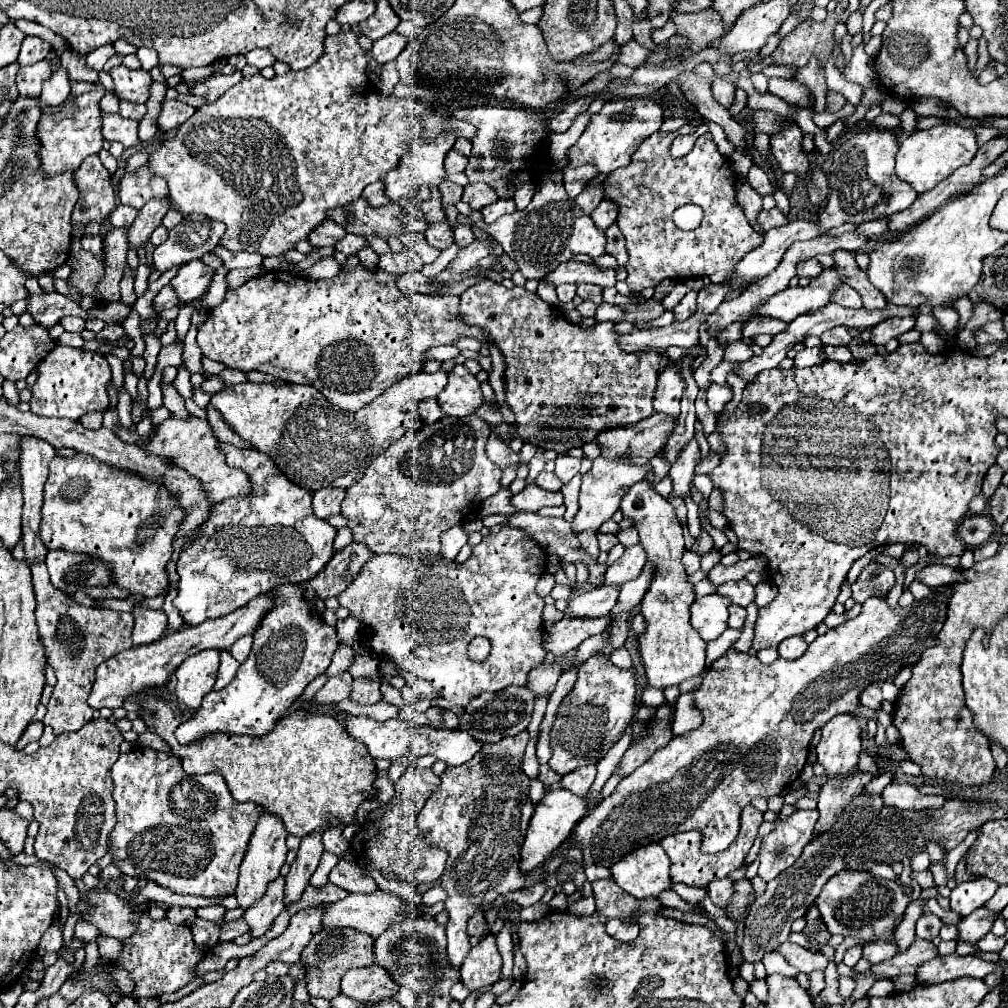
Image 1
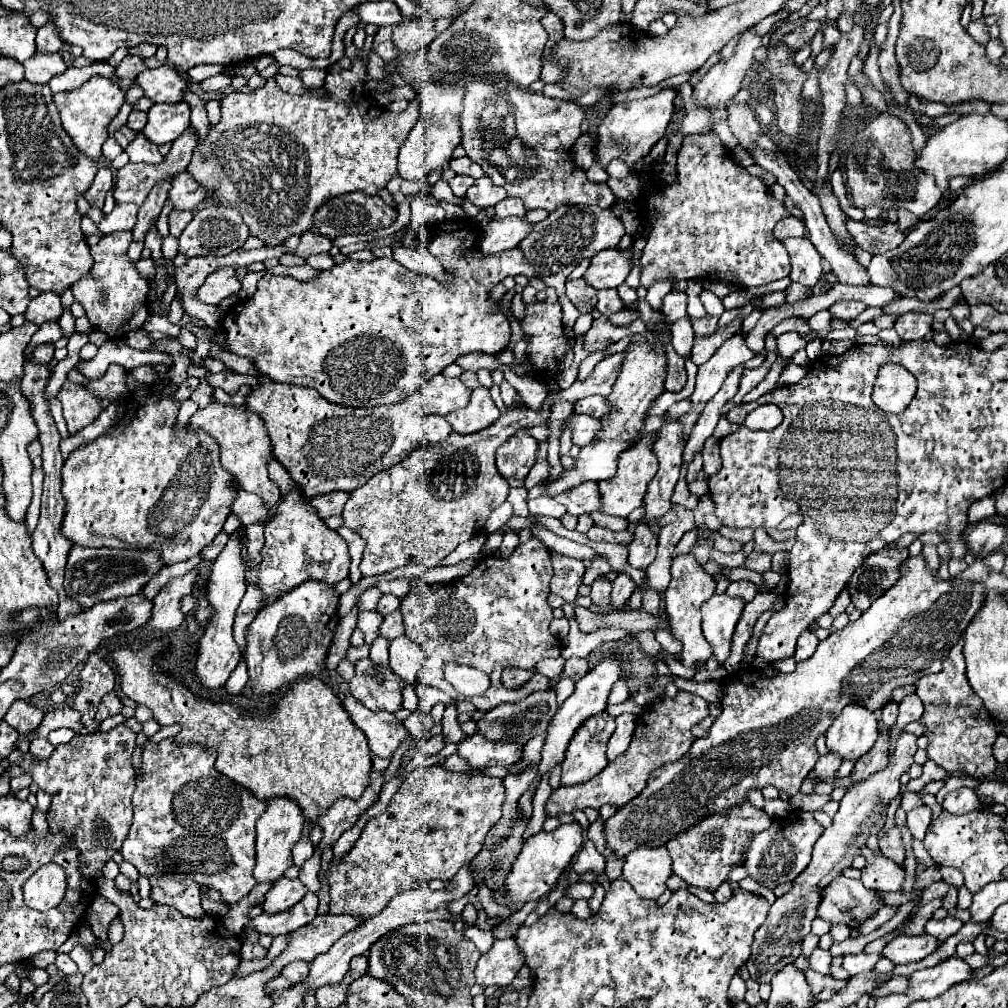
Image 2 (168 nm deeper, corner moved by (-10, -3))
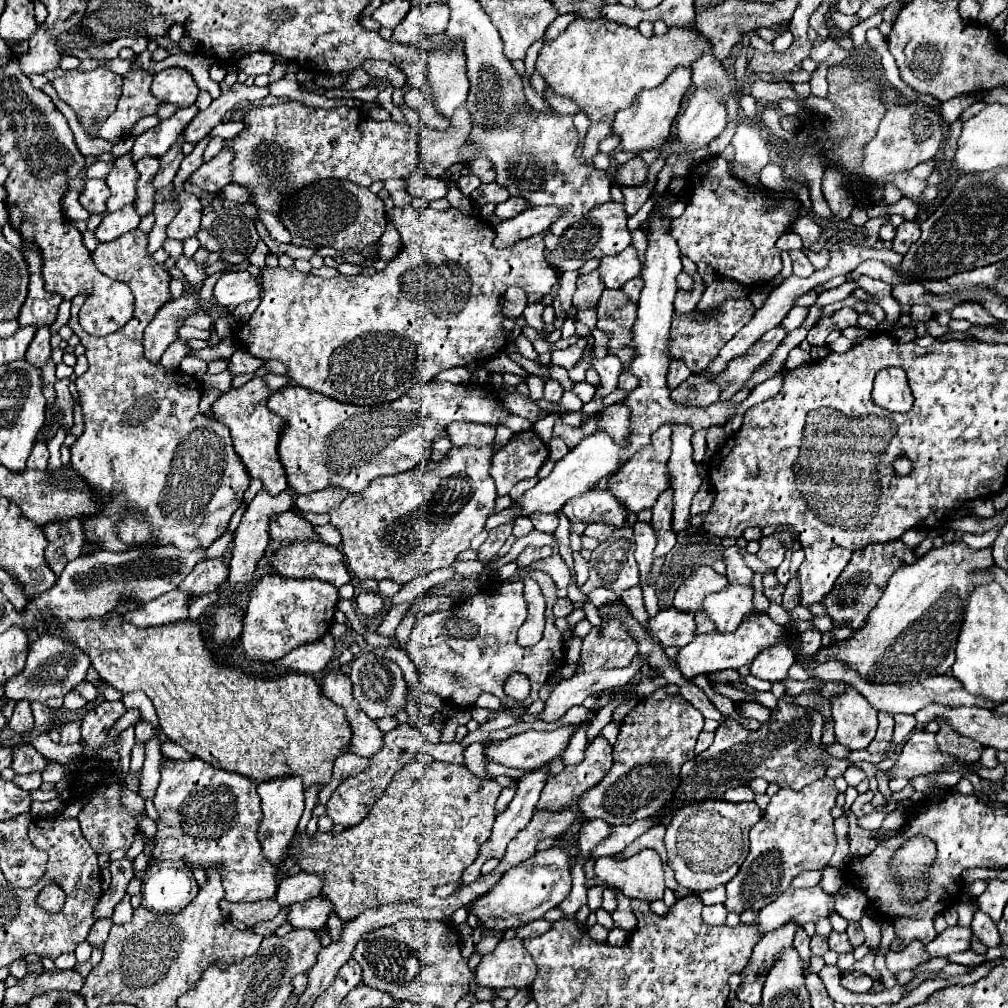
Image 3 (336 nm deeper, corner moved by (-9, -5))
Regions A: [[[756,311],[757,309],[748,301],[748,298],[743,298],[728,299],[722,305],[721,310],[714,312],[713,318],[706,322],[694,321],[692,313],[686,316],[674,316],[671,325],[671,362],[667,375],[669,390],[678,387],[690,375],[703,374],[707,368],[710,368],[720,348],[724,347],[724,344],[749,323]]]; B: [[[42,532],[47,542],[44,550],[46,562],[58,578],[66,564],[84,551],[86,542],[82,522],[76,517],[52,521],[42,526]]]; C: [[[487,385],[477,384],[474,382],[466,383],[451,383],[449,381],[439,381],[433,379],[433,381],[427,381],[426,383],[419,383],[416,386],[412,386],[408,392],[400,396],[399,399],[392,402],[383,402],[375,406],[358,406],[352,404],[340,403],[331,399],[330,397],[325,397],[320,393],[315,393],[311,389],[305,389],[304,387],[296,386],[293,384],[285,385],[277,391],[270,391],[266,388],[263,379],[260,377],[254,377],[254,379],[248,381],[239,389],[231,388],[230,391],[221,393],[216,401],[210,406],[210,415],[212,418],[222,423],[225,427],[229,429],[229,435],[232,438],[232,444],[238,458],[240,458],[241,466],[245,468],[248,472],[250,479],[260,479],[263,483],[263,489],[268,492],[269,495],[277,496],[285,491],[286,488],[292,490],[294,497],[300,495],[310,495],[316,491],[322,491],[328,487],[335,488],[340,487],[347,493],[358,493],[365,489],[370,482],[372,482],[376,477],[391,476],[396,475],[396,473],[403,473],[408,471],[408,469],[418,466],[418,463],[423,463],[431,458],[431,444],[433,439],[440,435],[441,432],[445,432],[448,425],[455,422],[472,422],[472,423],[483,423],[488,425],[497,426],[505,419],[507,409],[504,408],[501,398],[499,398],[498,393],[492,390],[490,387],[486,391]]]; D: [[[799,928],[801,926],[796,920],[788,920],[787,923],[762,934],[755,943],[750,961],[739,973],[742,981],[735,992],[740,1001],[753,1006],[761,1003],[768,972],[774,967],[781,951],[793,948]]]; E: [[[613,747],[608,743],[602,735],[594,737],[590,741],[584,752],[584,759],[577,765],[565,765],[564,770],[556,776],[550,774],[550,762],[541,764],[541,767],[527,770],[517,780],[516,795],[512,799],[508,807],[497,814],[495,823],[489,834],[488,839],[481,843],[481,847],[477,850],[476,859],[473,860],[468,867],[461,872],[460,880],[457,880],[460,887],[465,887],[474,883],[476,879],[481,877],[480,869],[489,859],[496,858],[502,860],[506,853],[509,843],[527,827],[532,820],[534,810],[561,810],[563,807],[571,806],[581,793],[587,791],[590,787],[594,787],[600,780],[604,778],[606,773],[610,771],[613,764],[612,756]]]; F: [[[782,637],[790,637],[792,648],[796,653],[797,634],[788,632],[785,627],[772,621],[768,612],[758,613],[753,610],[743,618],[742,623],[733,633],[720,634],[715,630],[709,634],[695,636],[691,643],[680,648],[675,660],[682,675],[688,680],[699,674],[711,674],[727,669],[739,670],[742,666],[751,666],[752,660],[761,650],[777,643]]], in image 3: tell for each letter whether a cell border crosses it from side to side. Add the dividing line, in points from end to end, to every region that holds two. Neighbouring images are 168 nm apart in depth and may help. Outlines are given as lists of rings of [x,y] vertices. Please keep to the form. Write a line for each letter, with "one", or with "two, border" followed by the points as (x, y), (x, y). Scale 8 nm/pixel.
A: two, border (671, 358), (681, 358), (692, 373)
B: one
C: two, border (270, 391), (266, 399), (266, 405), (283, 421), (279, 431), (276, 450), (289, 487)
D: one
E: two, border (550, 776), (546, 779), (541, 789), (535, 804), (536, 809)
F: one

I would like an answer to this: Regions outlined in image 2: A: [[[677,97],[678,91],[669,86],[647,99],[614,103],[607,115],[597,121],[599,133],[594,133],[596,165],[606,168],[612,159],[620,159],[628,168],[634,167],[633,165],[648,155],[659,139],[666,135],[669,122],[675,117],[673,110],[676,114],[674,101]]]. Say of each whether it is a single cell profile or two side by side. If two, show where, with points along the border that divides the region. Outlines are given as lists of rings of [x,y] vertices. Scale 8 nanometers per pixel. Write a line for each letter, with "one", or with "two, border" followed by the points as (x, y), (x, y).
A: one

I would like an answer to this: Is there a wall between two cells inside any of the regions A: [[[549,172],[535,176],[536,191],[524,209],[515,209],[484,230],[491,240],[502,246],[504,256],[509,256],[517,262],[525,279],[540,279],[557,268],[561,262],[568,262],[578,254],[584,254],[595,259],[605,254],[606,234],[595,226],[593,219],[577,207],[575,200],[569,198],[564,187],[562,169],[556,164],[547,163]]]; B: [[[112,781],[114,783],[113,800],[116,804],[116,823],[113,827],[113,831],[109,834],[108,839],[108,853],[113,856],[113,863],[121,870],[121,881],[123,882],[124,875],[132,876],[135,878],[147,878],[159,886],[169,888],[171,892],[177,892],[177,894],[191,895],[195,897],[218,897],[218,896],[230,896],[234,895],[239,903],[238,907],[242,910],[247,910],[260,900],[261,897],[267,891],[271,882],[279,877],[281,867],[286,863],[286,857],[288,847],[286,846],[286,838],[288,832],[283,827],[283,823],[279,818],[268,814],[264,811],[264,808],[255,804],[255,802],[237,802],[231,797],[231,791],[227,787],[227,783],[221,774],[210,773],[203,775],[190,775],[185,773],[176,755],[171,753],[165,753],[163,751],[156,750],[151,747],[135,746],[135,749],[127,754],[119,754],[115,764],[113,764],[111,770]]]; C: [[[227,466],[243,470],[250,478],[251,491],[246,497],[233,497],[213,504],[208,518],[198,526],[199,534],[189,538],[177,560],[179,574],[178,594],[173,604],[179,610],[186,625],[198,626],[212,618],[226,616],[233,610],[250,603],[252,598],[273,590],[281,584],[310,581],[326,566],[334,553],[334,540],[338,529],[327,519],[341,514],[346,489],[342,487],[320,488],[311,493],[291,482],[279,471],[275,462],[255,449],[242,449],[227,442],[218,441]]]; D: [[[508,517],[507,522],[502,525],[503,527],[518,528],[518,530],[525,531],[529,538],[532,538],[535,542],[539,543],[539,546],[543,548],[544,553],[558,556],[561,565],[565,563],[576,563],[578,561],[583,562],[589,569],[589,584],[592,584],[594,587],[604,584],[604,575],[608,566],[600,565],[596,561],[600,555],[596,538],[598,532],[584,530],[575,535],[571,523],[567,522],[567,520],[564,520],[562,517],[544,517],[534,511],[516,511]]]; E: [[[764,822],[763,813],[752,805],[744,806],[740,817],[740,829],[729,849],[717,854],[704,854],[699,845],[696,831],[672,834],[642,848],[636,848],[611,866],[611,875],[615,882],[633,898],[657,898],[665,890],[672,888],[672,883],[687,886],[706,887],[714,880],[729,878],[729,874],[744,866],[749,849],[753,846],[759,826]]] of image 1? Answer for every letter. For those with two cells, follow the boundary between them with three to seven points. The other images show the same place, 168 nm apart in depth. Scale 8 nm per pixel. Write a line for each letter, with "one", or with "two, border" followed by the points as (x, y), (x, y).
A: one
B: two, border (264, 811), (258, 818), (248, 840), (246, 851), (240, 863), (234, 894)
C: two, border (312, 493), (311, 507), (314, 514), (326, 520)
D: two, border (576, 535), (580, 547), (590, 557), (595, 559)
E: two, border (660, 842), (669, 858), (669, 875), (672, 882)

